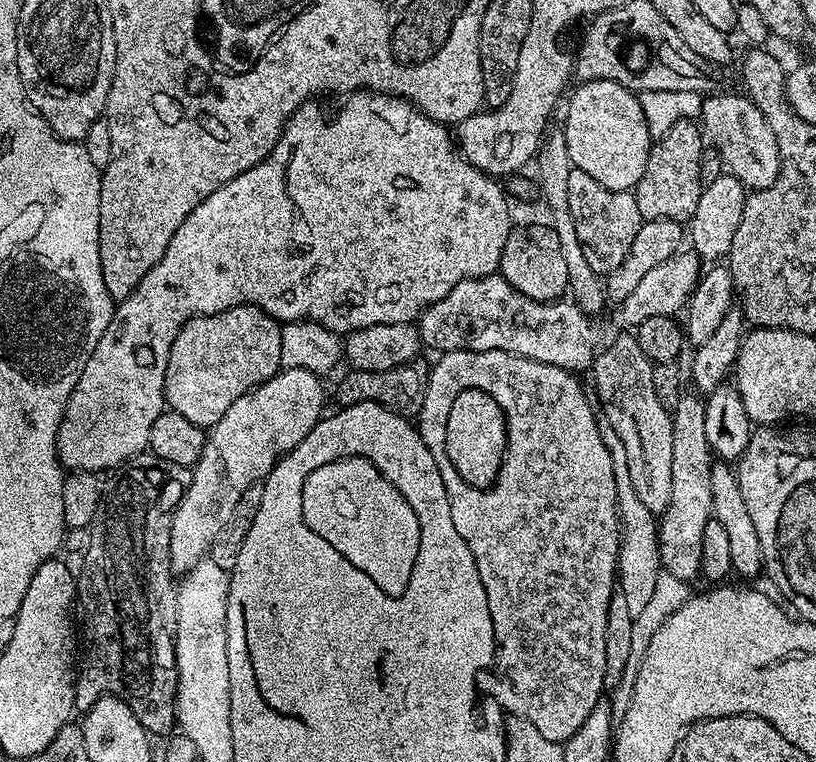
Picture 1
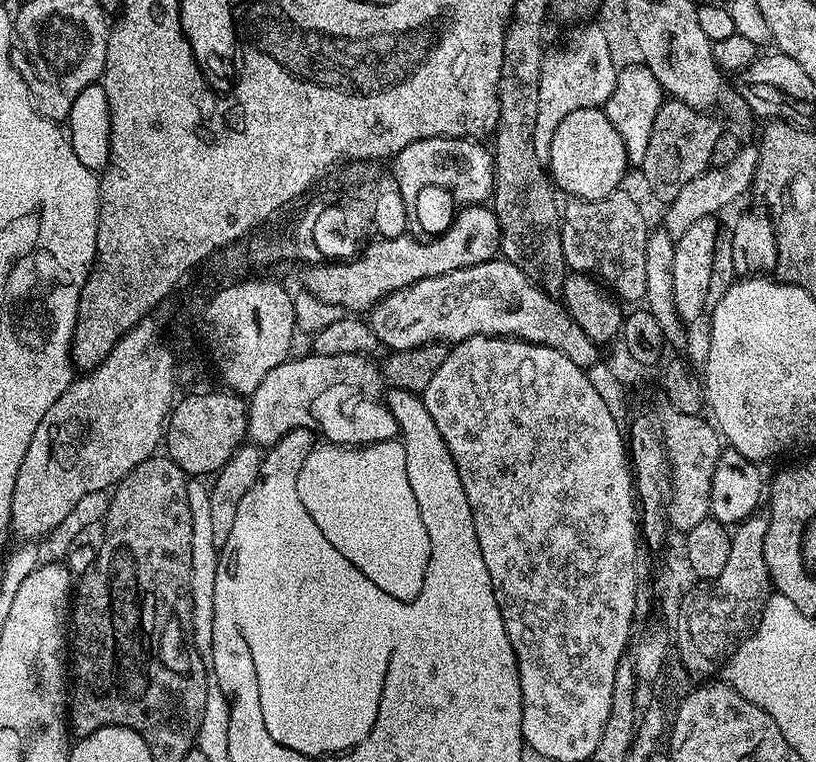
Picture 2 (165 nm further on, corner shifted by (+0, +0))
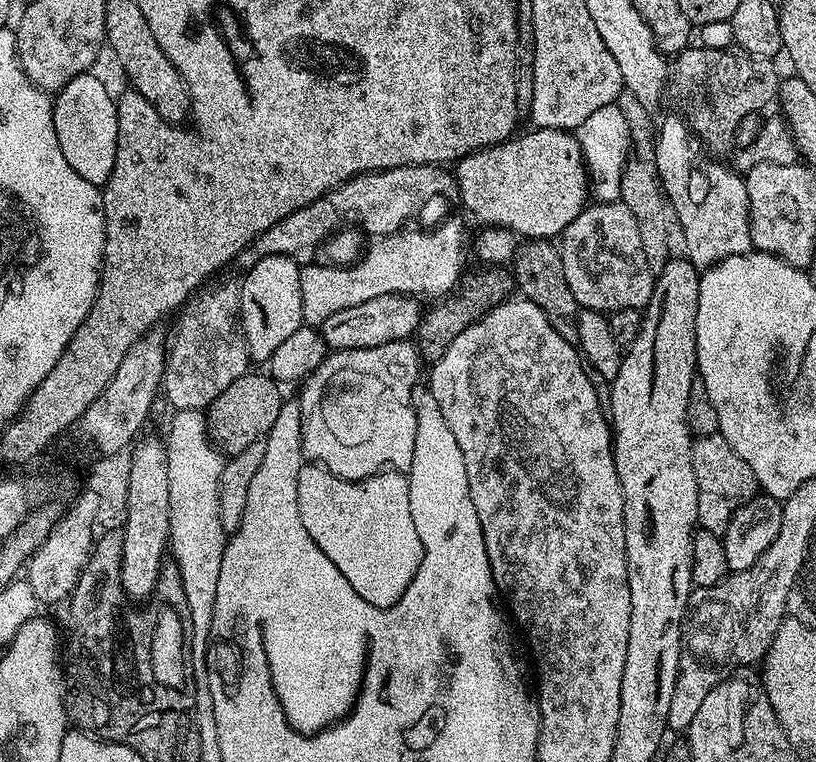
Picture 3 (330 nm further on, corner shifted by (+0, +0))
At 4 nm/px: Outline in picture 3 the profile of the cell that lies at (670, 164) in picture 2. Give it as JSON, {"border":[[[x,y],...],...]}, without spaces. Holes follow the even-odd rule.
{"border":[[[689,46],[684,51],[675,53],[670,64],[670,96],[680,103],[681,110],[679,109],[679,111],[682,113],[683,119],[698,137],[701,145],[713,157],[724,158],[728,151],[730,151],[729,153],[733,151],[738,122],[742,122],[742,118],[746,118],[746,114],[763,113],[764,107],[771,100],[773,103],[777,99],[782,80],[781,77],[776,77],[774,65],[772,60],[760,60],[735,47],[714,50],[703,46]]]}

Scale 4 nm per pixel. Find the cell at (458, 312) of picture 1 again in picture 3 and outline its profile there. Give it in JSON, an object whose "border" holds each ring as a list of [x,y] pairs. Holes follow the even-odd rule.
{"border":[[[383,296],[372,298],[370,302],[362,302],[362,306],[350,306],[350,310],[338,310],[338,314],[330,314],[326,322],[318,325],[320,336],[324,339],[324,345],[333,352],[342,350],[362,350],[370,346],[382,346],[386,342],[409,339],[420,325],[422,315],[421,301],[415,296]]]}

